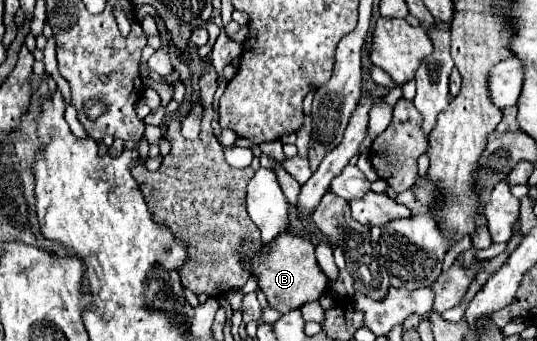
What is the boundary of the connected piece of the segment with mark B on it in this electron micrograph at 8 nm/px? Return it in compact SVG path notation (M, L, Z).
M283 232L269 244L261 244L261 248L245 262L249 264L249 274L257 278L259 290L267 296L269 306L281 314L301 308L305 302L319 300L327 288L327 278L315 260L315 246L291 232Z

